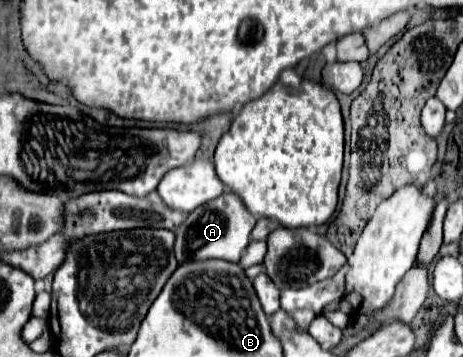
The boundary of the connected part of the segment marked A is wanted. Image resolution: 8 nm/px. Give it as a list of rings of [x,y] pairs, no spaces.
[[[224,193],[210,203],[204,203],[196,211],[192,211],[186,221],[176,231],[174,255],[178,263],[186,263],[188,259],[224,259],[238,263],[242,251],[250,243],[250,231],[256,225],[256,217],[248,215],[248,209],[240,199],[232,193]]]

